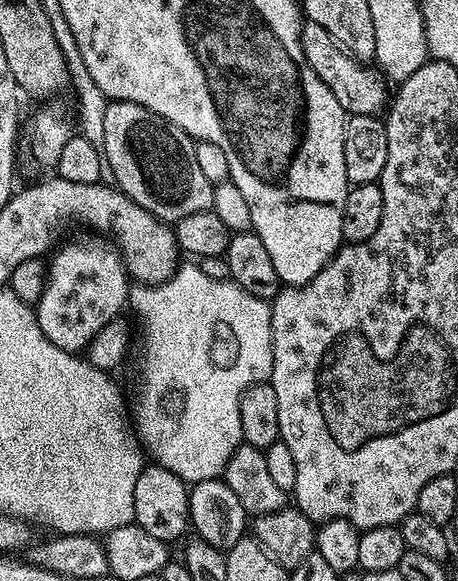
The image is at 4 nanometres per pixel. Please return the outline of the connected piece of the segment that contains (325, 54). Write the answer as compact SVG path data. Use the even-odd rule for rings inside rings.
M307 21L302 26L297 41L300 46L303 44L302 60L331 88L340 110L347 112L348 109L351 113L375 113L379 108L379 112L384 108L384 82L381 80L380 74L374 68L366 69L363 66L366 64L362 60L352 57L350 53L343 52L320 25Z

